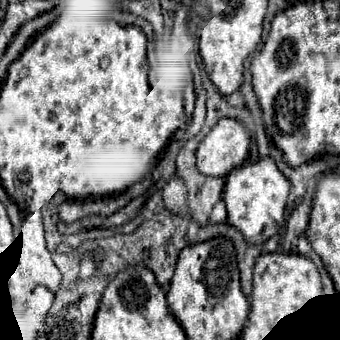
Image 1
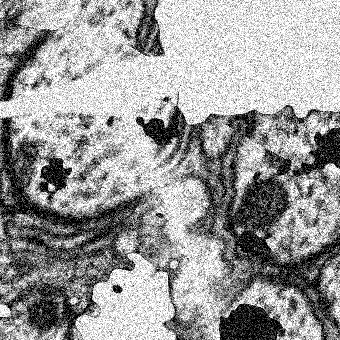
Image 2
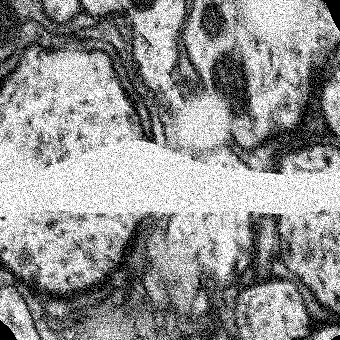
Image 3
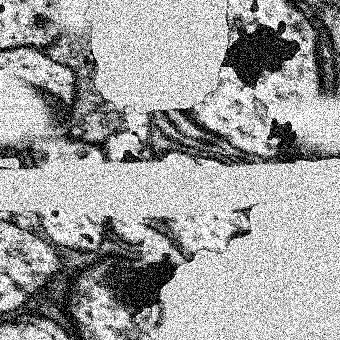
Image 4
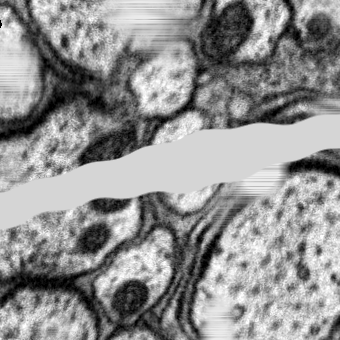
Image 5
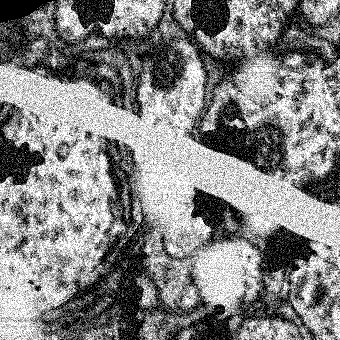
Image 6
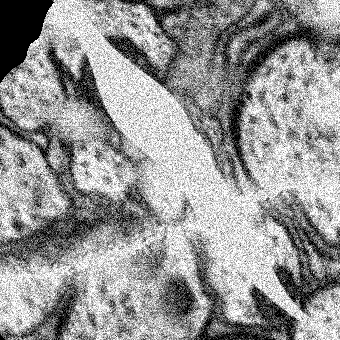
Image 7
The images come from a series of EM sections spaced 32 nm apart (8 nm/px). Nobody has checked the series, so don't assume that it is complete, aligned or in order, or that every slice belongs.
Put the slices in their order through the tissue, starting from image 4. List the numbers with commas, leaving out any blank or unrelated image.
4, 7, 5, 2, 1, 3, 6

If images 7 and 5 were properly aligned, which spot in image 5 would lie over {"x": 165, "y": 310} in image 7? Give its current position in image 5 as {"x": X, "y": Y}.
{"x": 77, "y": 239}

